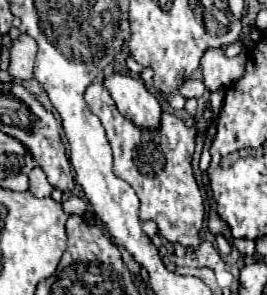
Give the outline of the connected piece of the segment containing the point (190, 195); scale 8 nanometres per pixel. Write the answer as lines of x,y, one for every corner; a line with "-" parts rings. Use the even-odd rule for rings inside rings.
97,82
87,86
83,98
107,132
109,144
113,148
115,174
131,184
141,200
139,218
153,220
159,228
159,236
163,236
165,240
197,248
201,244
199,234
205,208
191,168
191,158
195,152
195,128
187,128
185,122
173,114
163,114
161,126
155,132
143,132
135,128
129,120
125,120
119,110
115,110
111,94
107,94
107,88
99,86

